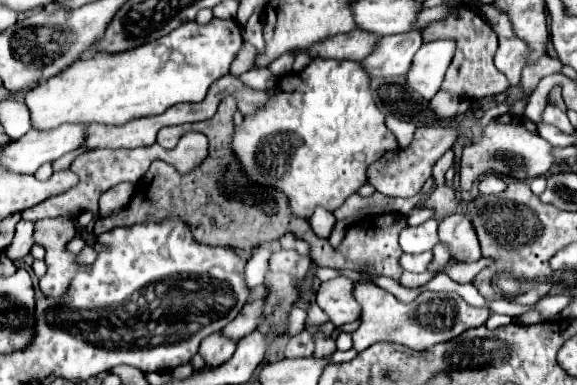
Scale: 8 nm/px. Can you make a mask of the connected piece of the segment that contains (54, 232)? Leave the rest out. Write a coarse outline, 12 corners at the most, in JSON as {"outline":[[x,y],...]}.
{"outline":[[42,219],[34,241],[46,249],[44,295],[60,297],[78,265],[66,243],[76,235],[74,219]]}

